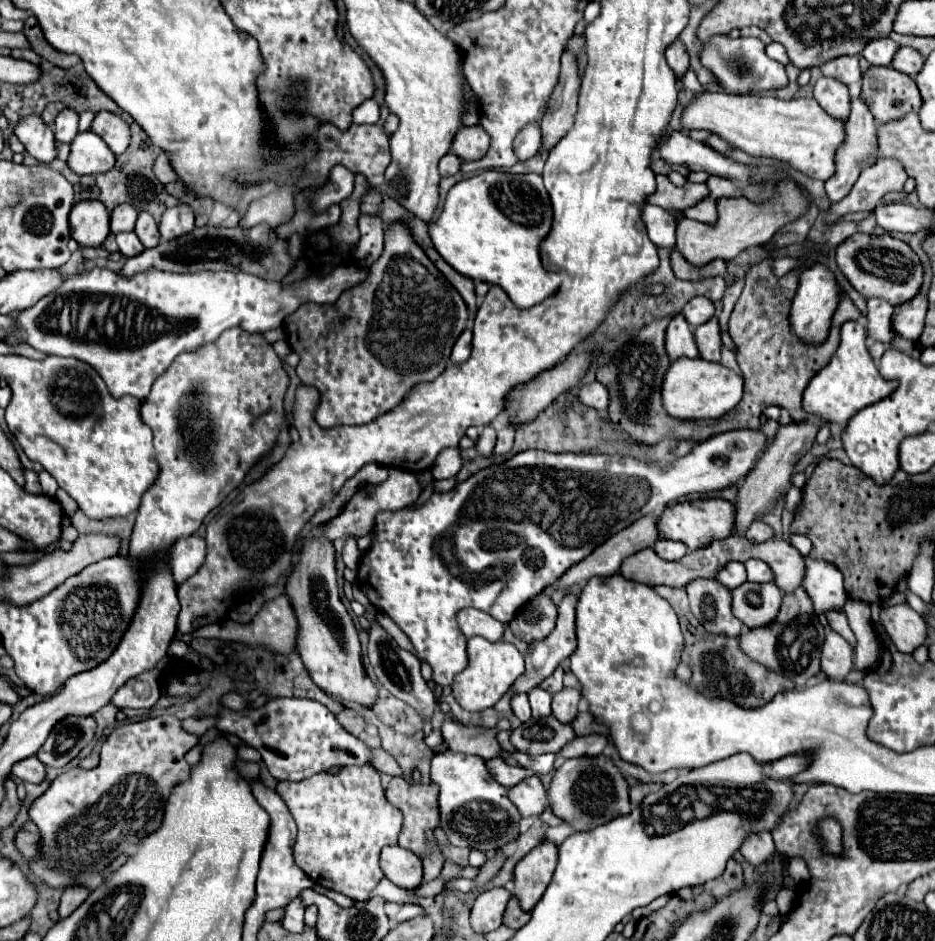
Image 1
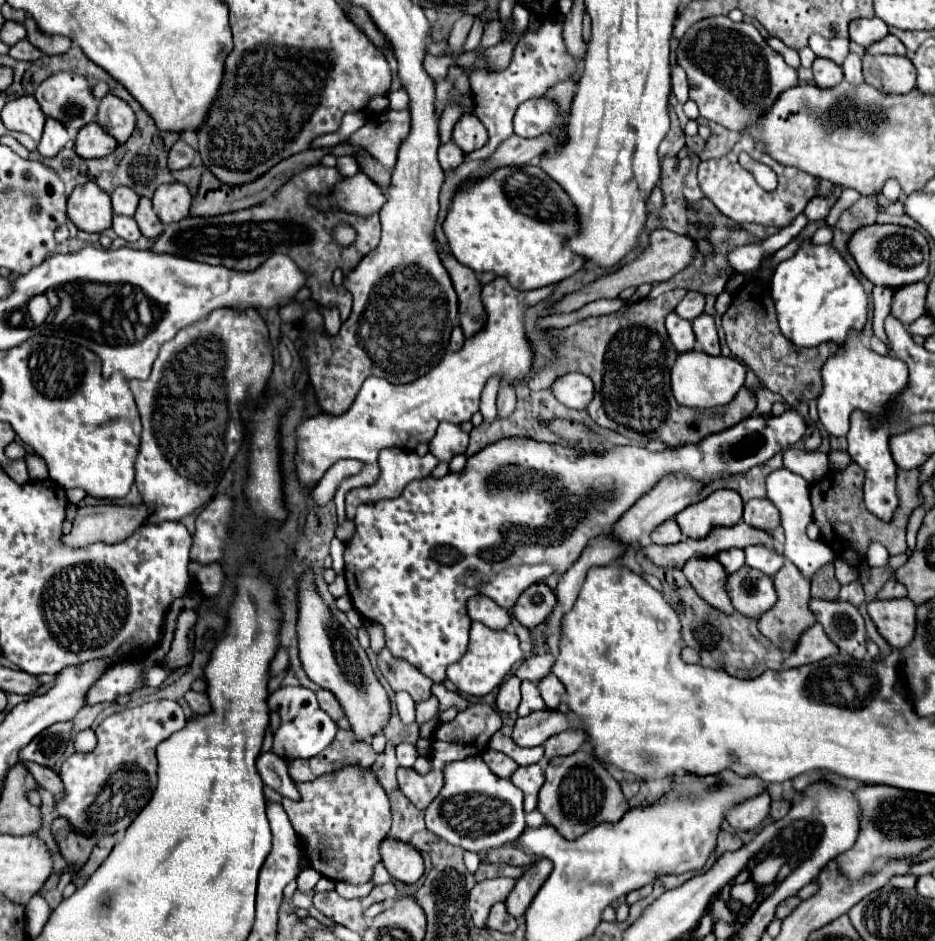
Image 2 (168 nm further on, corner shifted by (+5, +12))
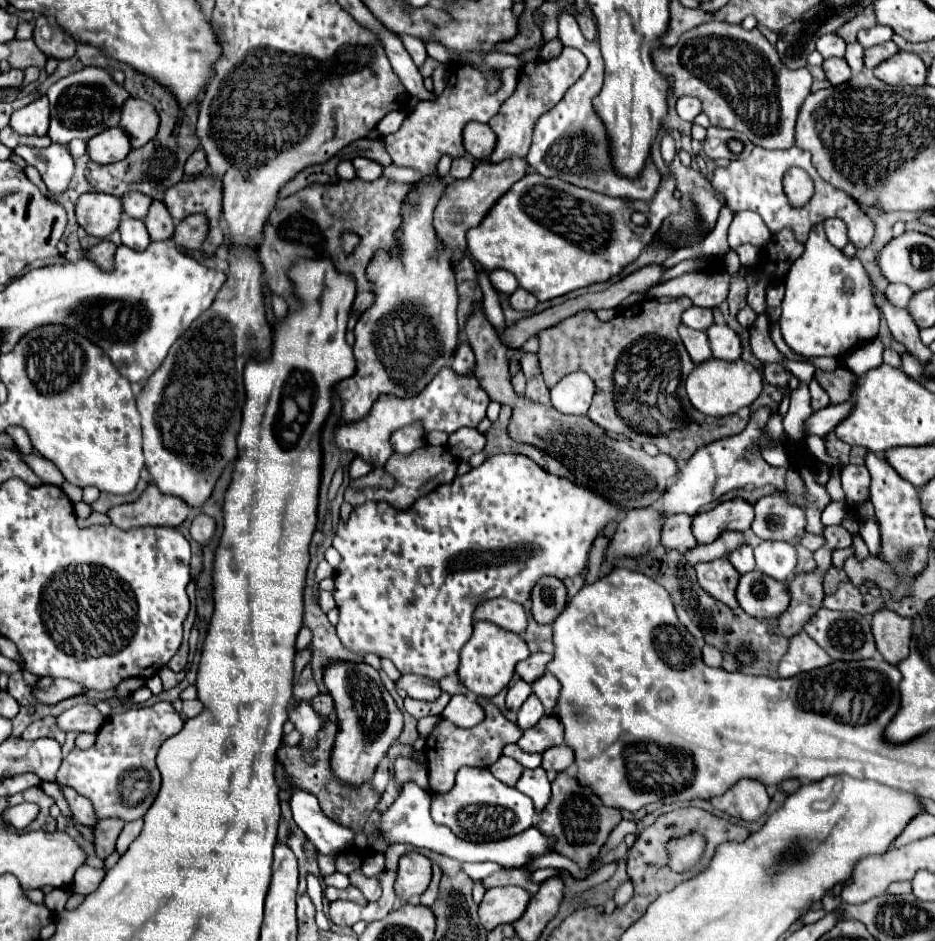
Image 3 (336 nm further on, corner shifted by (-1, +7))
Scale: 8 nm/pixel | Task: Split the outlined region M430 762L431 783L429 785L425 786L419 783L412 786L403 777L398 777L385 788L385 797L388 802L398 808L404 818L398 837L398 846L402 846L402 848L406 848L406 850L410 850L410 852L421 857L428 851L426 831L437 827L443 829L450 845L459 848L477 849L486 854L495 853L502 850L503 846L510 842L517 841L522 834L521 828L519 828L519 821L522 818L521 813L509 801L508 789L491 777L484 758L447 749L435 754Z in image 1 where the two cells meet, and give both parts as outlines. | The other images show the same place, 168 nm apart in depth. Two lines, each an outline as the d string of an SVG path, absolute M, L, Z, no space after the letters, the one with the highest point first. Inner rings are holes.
M447 749L435 754L431 759L430 780L439 785L438 807L440 810L440 827L449 839L452 846L459 848L477 849L480 852L490 854L502 850L503 846L510 842L516 842L521 833L519 821L521 813L513 803L509 801L508 789L501 786L486 767L486 761L481 756L453 752Z
M398 777L391 781L385 789L385 797L388 802L395 806L395 808L398 808L404 818L398 837L398 846L402 846L402 848L406 848L406 850L410 850L410 852L421 857L421 855L428 851L426 831L440 827L440 810L438 807L439 785L430 783L425 786L419 783L412 786L403 777Z

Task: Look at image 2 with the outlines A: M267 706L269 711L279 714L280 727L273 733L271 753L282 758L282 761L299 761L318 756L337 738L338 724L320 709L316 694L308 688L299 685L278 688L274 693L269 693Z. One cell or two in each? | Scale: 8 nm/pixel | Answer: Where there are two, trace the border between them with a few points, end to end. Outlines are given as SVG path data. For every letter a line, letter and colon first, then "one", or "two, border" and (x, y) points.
A: one

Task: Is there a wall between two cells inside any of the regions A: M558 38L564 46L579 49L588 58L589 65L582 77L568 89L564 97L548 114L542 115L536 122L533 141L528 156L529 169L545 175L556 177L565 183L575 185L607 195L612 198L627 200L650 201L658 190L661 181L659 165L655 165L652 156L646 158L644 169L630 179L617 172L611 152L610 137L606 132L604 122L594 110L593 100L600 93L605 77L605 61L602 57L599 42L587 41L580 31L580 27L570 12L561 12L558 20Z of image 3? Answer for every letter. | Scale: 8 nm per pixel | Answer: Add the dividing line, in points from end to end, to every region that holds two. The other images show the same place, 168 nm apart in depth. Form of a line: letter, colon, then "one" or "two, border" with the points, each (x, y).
A: one

